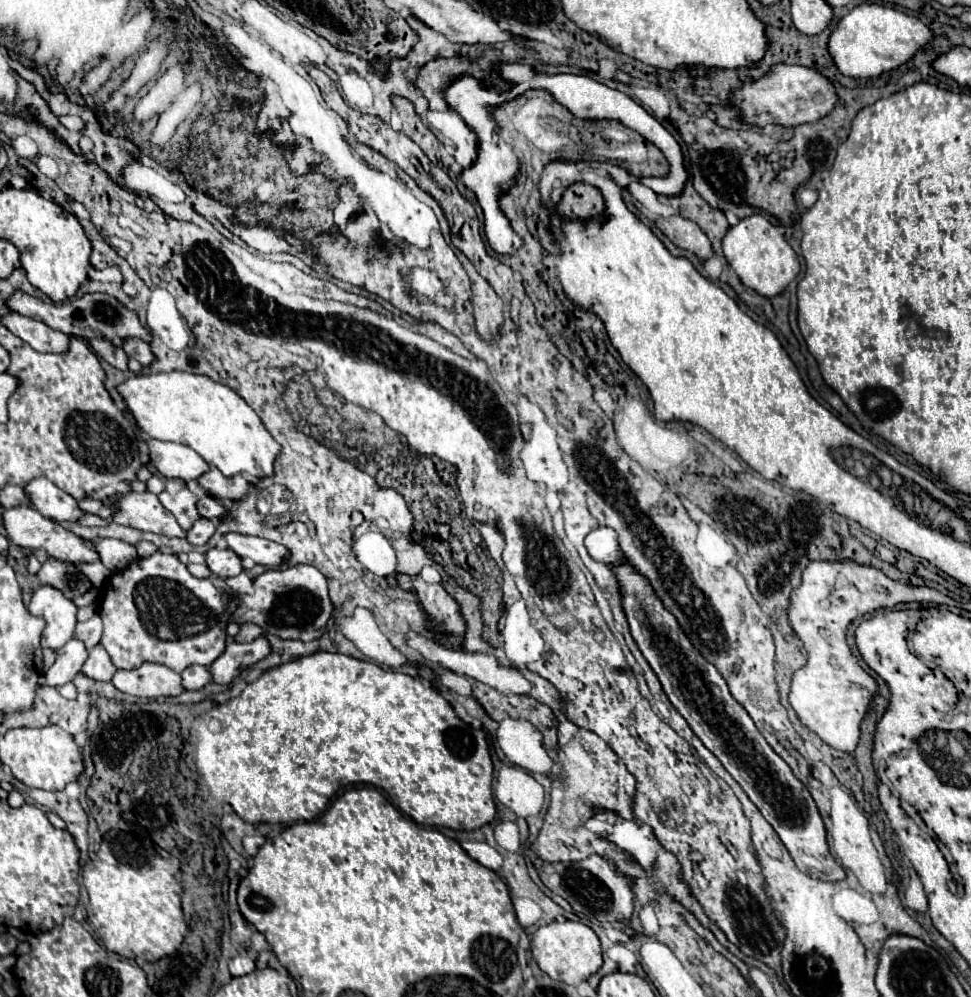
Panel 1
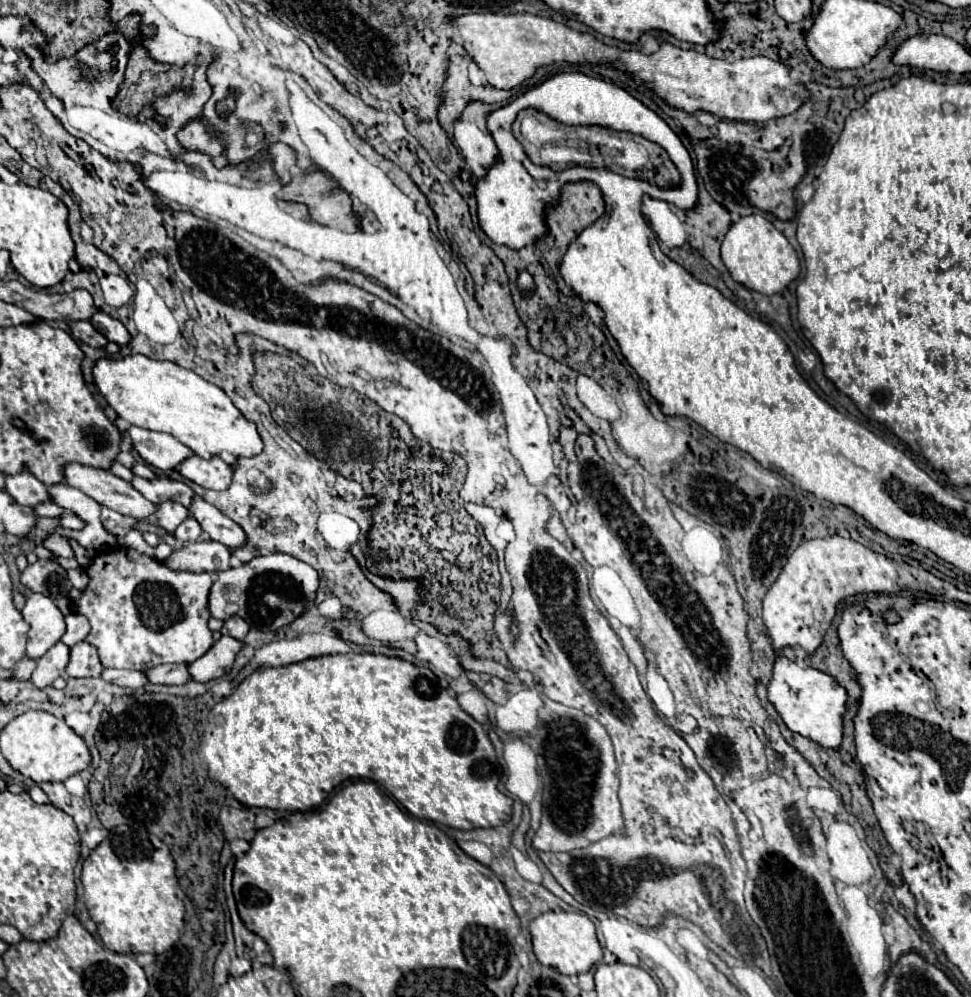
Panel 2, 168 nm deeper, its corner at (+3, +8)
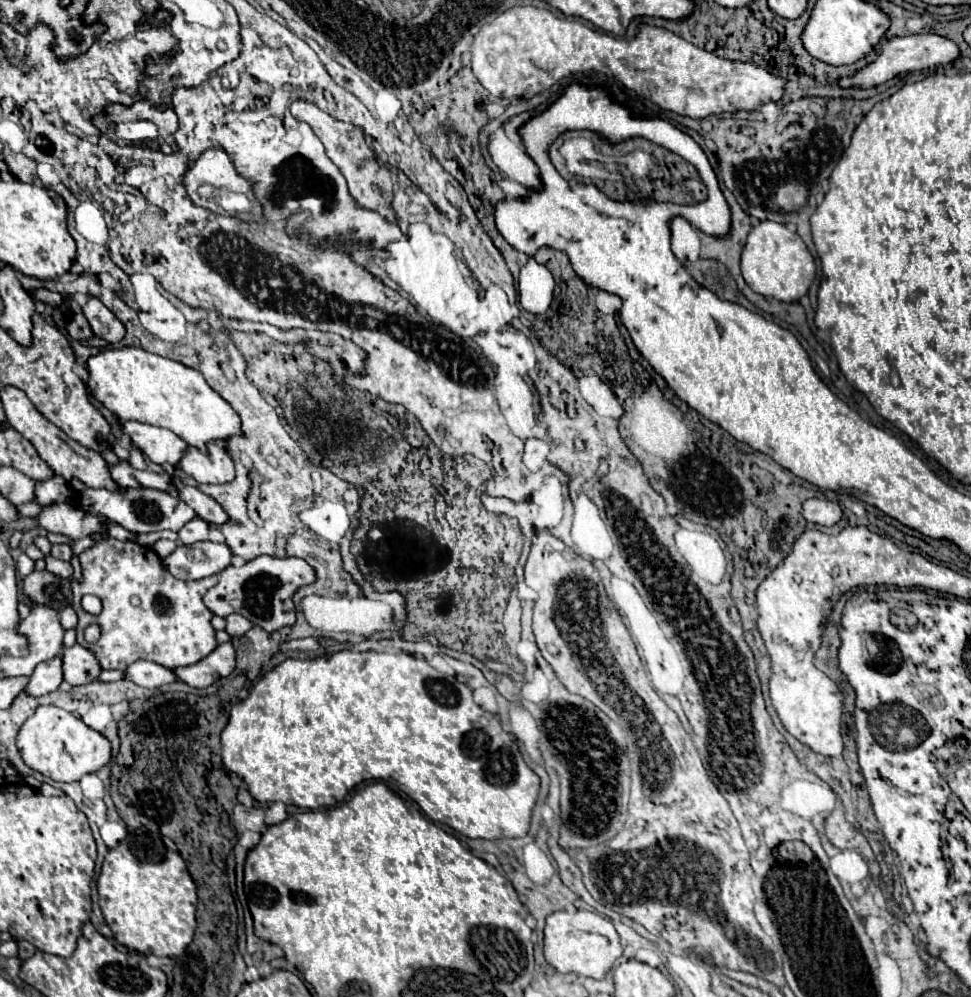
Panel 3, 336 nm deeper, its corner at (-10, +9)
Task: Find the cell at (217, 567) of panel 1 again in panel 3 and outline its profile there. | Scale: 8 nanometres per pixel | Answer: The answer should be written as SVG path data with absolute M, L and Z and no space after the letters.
M207 540L179 546L173 554L163 558L163 566L179 580L201 580L225 570L231 564L231 556L227 544Z

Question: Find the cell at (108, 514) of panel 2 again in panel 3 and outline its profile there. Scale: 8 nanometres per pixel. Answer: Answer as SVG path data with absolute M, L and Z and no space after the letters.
M73 478L69 482L71 490L77 494L77 506L87 514L101 514L109 518L111 522L117 522L129 532L155 532L155 530L173 530L179 532L189 520L193 520L197 514L193 508L189 508L185 502L177 500L175 496L153 490L153 488L119 488L119 490L107 490L107 488L89 488L81 480Z

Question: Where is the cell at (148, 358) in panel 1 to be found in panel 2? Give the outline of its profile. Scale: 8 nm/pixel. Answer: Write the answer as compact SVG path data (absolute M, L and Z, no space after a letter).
M98 311L98 313L92 317L92 325L94 325L102 335L106 335L110 341L118 343L120 347L124 347L126 343L130 343L130 333L126 331L126 327L124 327L118 319L106 315L104 311Z

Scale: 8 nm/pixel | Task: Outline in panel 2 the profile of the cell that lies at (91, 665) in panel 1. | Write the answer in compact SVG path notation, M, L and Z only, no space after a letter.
M76 643L70 651L70 663L66 667L66 675L70 677L100 677L102 663L98 659L98 649L90 647L90 643Z

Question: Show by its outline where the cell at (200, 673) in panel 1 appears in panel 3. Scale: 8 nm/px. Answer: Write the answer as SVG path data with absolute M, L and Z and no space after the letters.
M139 660L125 668L125 680L135 682L137 686L143 686L143 688L159 688L163 684L175 682L177 678L169 668L163 668L149 660Z

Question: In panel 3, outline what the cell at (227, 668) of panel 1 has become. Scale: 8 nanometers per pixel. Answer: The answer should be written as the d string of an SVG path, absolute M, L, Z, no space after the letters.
M227 642L227 644L219 644L209 656L205 656L197 664L175 668L173 674L177 680L189 684L191 688L207 688L215 680L229 676L233 668L235 668L235 650L231 642Z

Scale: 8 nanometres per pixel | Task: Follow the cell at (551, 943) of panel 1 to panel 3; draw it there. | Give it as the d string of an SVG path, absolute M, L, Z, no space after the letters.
M577 910L573 914L553 912L551 916L547 916L543 952L545 952L545 960L559 972L573 972L573 974L579 974L579 976L589 976L589 978L601 980L609 972L613 962L623 954L623 948L621 948L621 942L619 942L619 934L617 934L617 930L613 928L613 924L609 920L605 920L603 916L599 916L595 912Z

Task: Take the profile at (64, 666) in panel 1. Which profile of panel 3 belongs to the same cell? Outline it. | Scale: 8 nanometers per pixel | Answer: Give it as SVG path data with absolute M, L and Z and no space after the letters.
M55 656L53 660L41 662L33 674L29 676L29 682L25 686L25 692L29 696L45 696L53 690L59 688L59 684L63 682L63 670L61 670L61 656Z

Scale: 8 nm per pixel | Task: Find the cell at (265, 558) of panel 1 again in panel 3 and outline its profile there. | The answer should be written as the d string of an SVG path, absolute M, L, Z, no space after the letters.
M173 480L175 490L179 494L179 500L183 500L185 504L189 504L197 516L201 516L205 522L213 522L213 524L223 524L229 520L229 516L225 514L225 510L207 494L203 494L201 490L181 484L179 480Z

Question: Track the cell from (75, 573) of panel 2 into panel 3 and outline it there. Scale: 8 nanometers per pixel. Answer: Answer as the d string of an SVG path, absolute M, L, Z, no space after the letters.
M47 556L45 562L47 562L47 570L49 570L51 574L61 576L61 578L71 578L71 576L73 576L73 568L71 568L69 562L57 560L57 558L53 558L53 556Z

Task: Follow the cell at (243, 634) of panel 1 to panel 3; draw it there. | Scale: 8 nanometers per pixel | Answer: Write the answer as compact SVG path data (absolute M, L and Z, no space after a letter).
M229 614L227 618L225 618L225 622L227 622L227 634L229 636L243 636L253 624L245 618L245 616L241 616L241 614Z

